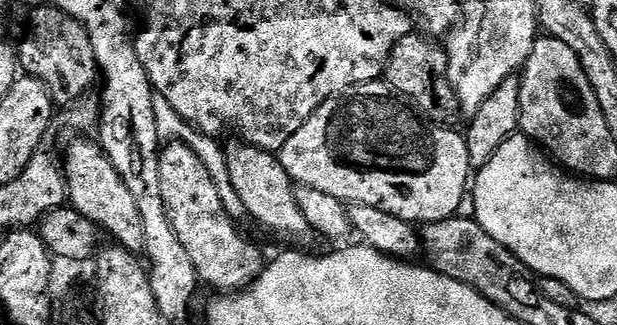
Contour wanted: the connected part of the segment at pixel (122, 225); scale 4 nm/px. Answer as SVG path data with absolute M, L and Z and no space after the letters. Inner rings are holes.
M74 139L64 152L64 168L69 208L104 229L106 221L106 229L117 244L132 254L141 254L144 250L144 222L140 220L140 211L128 187L124 187L124 179L120 179L116 167L112 167L101 144L94 139Z

